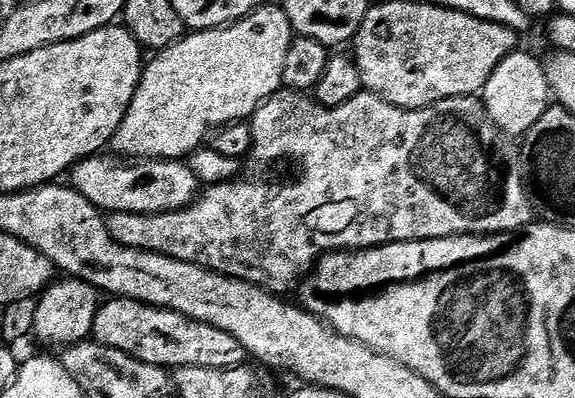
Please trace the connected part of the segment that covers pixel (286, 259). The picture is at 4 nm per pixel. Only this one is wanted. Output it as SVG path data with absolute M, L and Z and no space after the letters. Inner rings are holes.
M280 89L265 100L249 120L253 141L251 149L253 159L259 163L279 163L288 159L291 163L299 163L299 176L295 183L283 183L277 187L273 183L218 183L207 187L195 202L185 209L160 215L138 215L137 213L110 213L106 216L109 237L129 249L156 251L168 255L177 261L189 261L210 271L220 271L234 279L244 279L254 287L264 288L272 293L287 293L296 286L314 268L324 255L333 251L362 251L364 247L383 247L387 243L412 243L414 239L440 239L450 235L501 235L522 231L532 222L531 202L523 188L523 167L520 156L510 147L508 136L504 135L490 119L483 108L482 98L474 95L453 97L432 107L422 107L416 111L406 111L403 107L385 101L380 95L360 93L353 101L345 101L345 105L322 107L310 94L302 91Z

